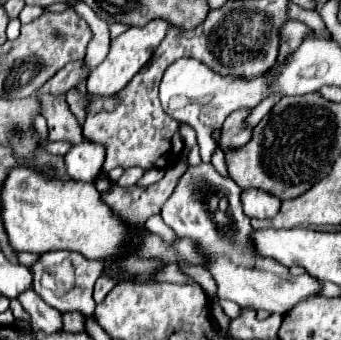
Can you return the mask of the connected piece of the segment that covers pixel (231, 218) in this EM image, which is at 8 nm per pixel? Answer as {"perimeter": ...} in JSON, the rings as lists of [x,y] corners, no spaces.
{"perimeter":[[[200,163],[182,175],[174,195],[162,205],[160,217],[178,237],[194,239],[200,250],[206,253],[205,268],[212,273],[218,285],[219,298],[233,301],[240,307],[252,307],[256,311],[266,309],[270,313],[284,315],[298,305],[298,301],[318,297],[322,291],[320,281],[308,273],[292,277],[280,263],[262,259],[254,253],[250,241],[250,217],[242,211],[240,195],[242,189],[234,185],[230,177],[220,177],[212,163]]]}

